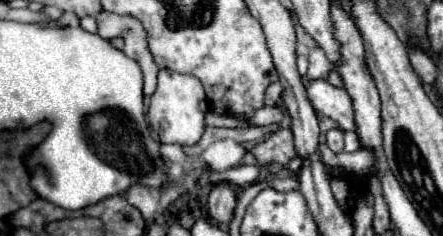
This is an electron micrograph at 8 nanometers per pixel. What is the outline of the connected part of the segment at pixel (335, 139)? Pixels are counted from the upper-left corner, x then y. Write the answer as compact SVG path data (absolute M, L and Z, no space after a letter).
M329 130L329 132L327 132L327 146L329 146L335 154L343 152L343 132L341 132L341 130Z

